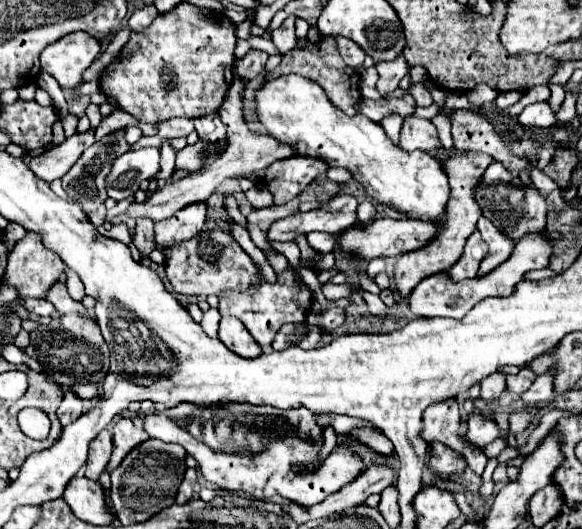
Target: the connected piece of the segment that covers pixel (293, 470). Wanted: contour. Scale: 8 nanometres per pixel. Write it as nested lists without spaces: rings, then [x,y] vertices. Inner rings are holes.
[[[172,410],[164,412],[150,412],[144,416],[144,430],[162,442],[178,442],[184,446],[184,450],[196,458],[204,478],[214,486],[222,490],[232,490],[232,492],[244,492],[256,498],[272,498],[272,496],[282,496],[298,502],[300,506],[314,506],[322,502],[326,496],[338,492],[342,486],[354,482],[362,470],[364,470],[364,460],[348,446],[336,446],[332,456],[322,460],[322,466],[318,468],[318,450],[322,444],[308,442],[304,438],[284,438],[278,442],[272,442],[256,456],[228,454],[225,452],[214,452],[208,448],[204,442],[196,440],[186,428],[180,424],[168,424],[176,422],[172,420]],[[184,436],[184,442],[182,442]],[[194,438],[194,442],[192,442]]]

